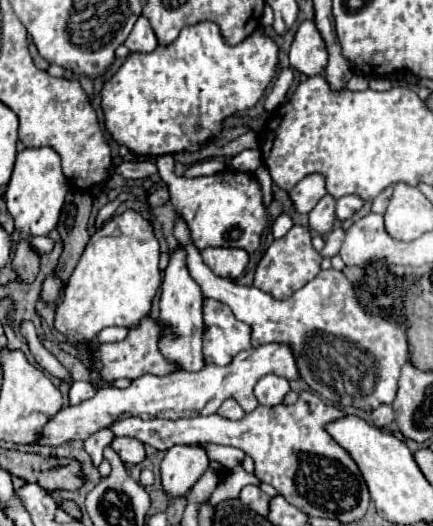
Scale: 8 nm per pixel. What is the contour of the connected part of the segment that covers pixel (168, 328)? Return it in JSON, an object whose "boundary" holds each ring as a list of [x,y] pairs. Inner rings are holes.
{"boundary":[[[182,247],[176,249],[176,253],[170,257],[168,269],[164,271],[164,283],[162,283],[162,295],[160,295],[160,353],[168,363],[174,363],[180,371],[200,371],[204,363],[202,355],[202,289],[188,273],[186,267],[186,253]]]}

